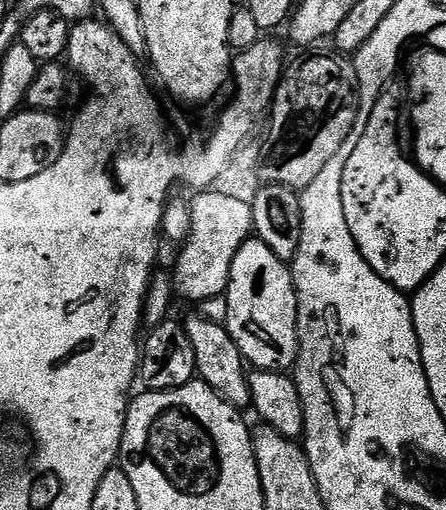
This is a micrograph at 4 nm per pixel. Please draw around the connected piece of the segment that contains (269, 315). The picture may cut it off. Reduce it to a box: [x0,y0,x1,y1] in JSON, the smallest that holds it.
[225,237,298,372]

